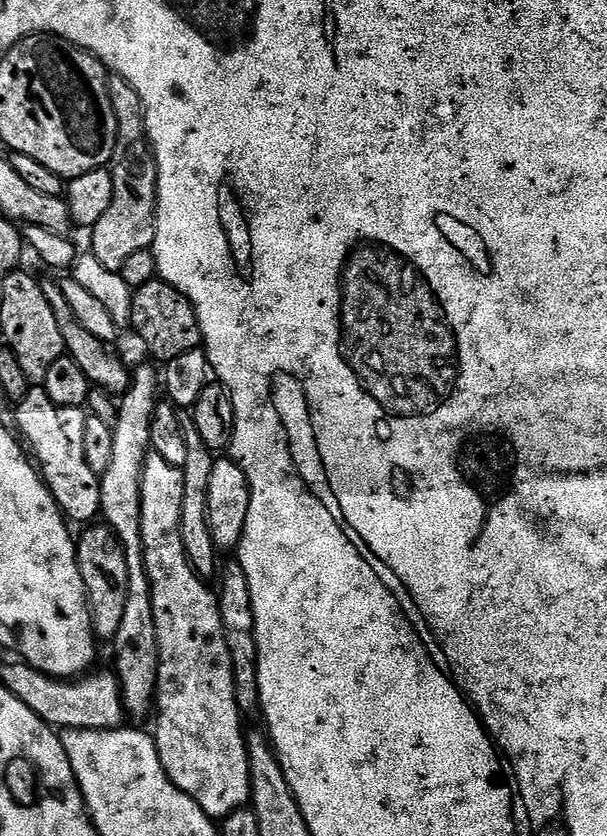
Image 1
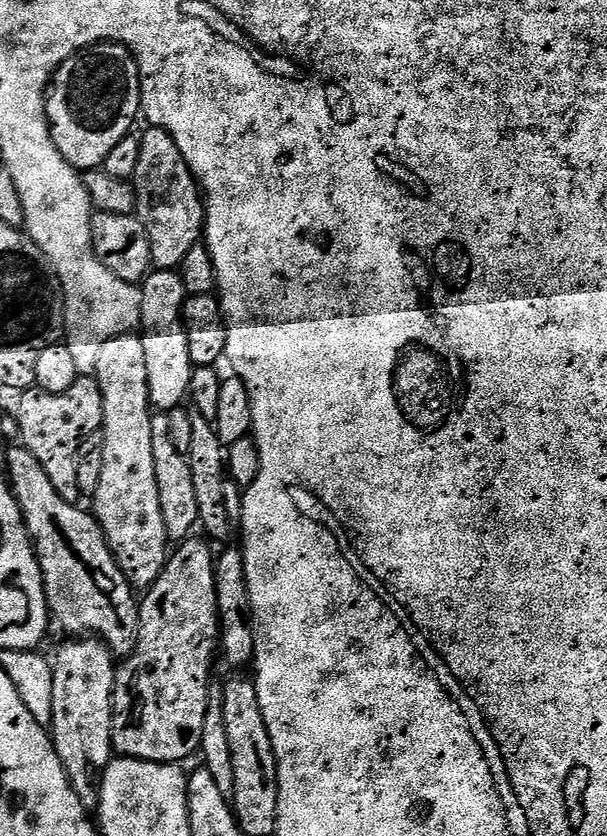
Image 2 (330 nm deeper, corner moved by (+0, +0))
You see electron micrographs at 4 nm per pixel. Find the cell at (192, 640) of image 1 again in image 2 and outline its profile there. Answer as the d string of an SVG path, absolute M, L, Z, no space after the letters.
M184 406L171 409L169 416L172 428L168 425L167 418L164 417L167 415L156 414L152 417L156 473L160 483L160 501L164 507L168 538L172 542L188 539L200 523L198 493L195 489L194 474L191 472L191 462L187 456L192 446L192 424L188 411L189 409Z

